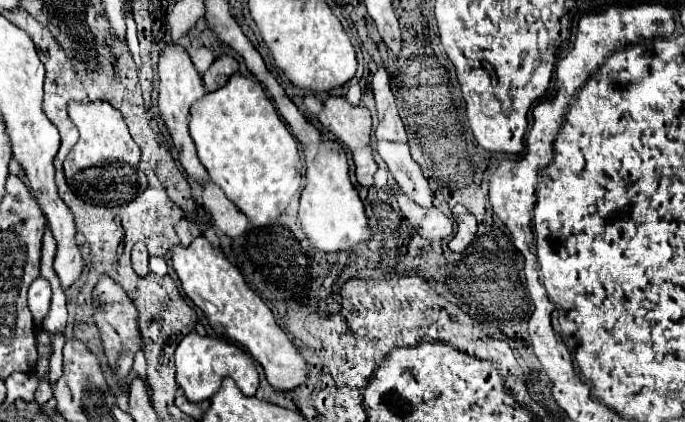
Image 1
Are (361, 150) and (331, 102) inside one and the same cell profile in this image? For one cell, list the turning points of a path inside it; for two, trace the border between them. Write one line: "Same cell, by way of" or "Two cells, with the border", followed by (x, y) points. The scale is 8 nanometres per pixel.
Same cell, by way of (347, 126)

